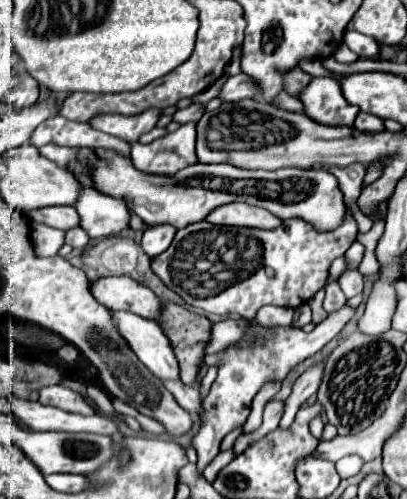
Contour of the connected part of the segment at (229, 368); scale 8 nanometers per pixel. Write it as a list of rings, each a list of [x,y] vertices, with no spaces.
[[[344,304],[340,310],[330,312],[328,318],[324,322],[320,322],[310,334],[306,334],[304,330],[294,330],[290,326],[286,326],[286,328],[248,328],[248,334],[258,336],[256,348],[236,350],[234,346],[230,346],[224,352],[216,354],[212,358],[206,358],[206,364],[218,362],[220,368],[218,368],[218,376],[216,376],[212,388],[210,388],[210,394],[204,398],[202,428],[196,434],[196,438],[192,440],[192,446],[198,452],[198,464],[196,464],[198,474],[202,474],[204,468],[220,452],[220,440],[228,432],[232,432],[234,428],[238,428],[246,422],[252,398],[256,396],[260,386],[270,378],[276,378],[276,380],[282,382],[284,376],[290,372],[290,368],[300,364],[308,356],[316,354],[324,344],[328,344],[336,334],[340,334],[340,330],[348,324],[348,320],[354,314],[356,314],[356,308],[352,308],[350,304]]]

